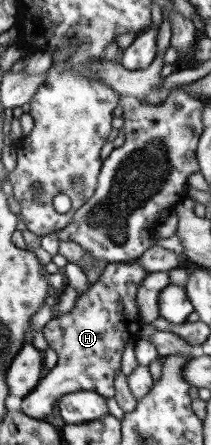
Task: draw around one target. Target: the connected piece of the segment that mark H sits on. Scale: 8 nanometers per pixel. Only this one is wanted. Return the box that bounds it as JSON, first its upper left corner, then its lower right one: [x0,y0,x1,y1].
[16,259,149,420]

